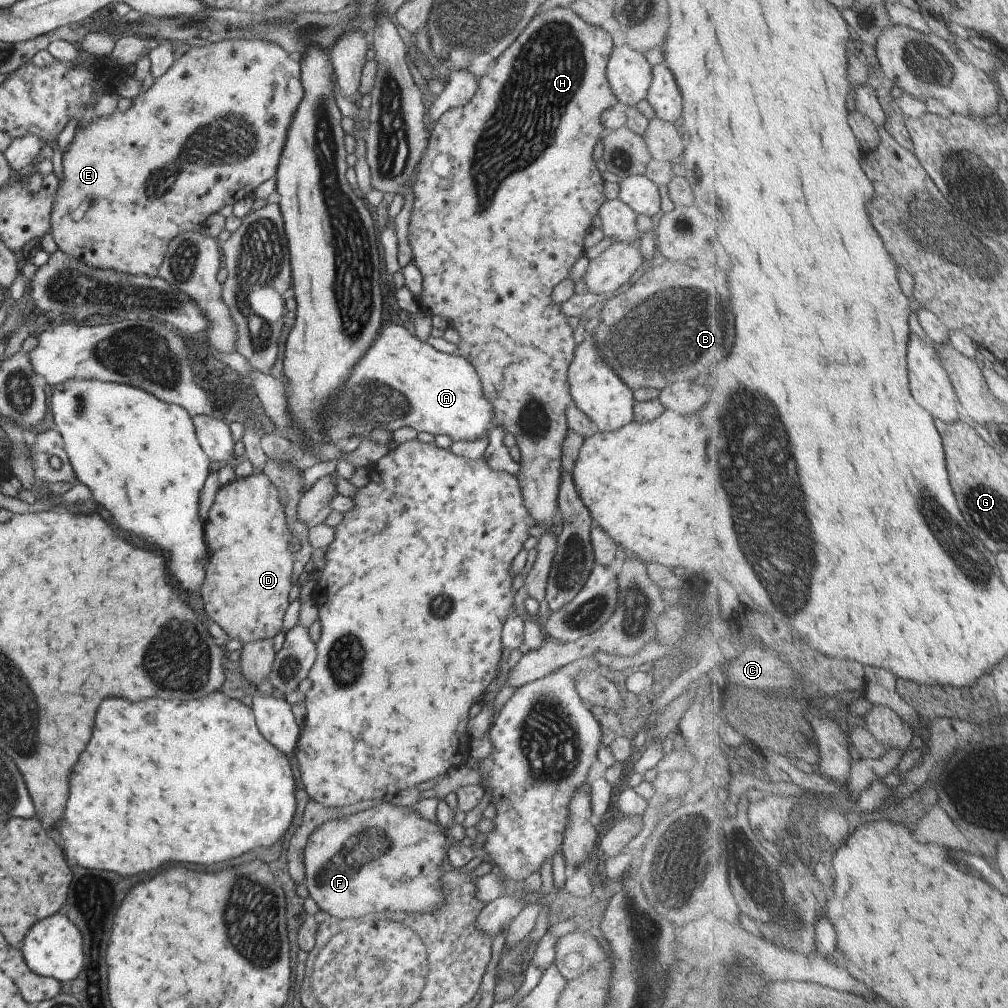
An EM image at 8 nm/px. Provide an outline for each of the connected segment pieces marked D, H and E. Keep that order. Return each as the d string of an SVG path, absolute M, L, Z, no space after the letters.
M261 472L241 476L217 490L209 507L205 544L209 560L201 598L205 614L235 640L235 646L271 639L282 627L292 576L291 536L278 492Z
M568 6L553 7L534 14L533 18L526 23L525 30L514 38L513 44L510 44L507 50L502 51L489 67L488 73L477 82L473 98L465 106L447 109L432 124L432 128L428 132L428 143L424 154L415 170L415 180L412 186L413 200L408 220L407 240L412 252L412 262L421 275L421 293L416 297L417 303L424 314L431 317L440 316L449 327L455 329L455 332L459 334L460 341L456 344L453 355L465 359L474 368L475 374L480 380L480 393L492 408L493 426L501 426L513 435L520 452L519 471L515 477L520 486L522 501L536 524L546 528L545 533L533 549L537 554L534 555L531 567L524 579L525 585L522 588L527 597L534 598L537 602L544 598L547 575L556 549L556 539L553 537L553 532L549 530L549 523L557 510L556 496L561 470L561 441L568 430L565 408L572 400L566 372L576 347L573 335L571 335L573 330L569 327L563 311L553 303L551 291L558 282L567 278L573 262L583 255L583 238L591 229L591 217L596 214L599 205L605 200L601 193L604 180L591 160L591 152L604 131L599 121L601 112L607 108L613 108L618 102L609 88L605 74L606 62L612 48L609 30L583 22Z
M235 37L219 39L218 42L189 47L177 60L171 63L161 76L154 78L148 90L141 96L135 96L126 112L117 109L108 118L95 118L83 131L76 129L69 150L62 155L63 182L56 188L50 208L50 230L58 249L69 256L81 259L98 269L111 269L131 276L155 277L161 264L168 242L178 234L189 231L203 231L205 220L221 210L223 206L233 206L235 202L252 195L259 184L273 176L284 145L289 121L297 108L303 89L300 64L284 48L267 39L248 39Z

